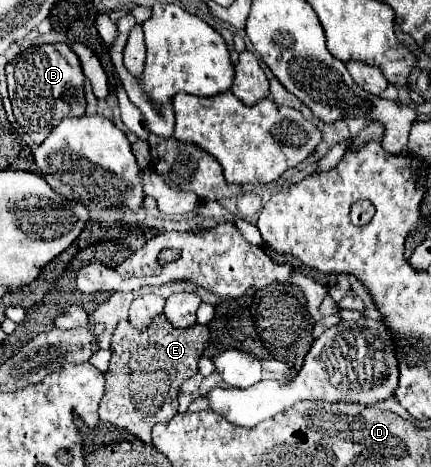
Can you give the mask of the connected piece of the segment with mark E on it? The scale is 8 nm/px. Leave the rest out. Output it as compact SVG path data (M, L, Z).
M157 315L147 329L137 331L127 319L121 321L115 327L113 339L111 339L111 361L109 361L109 371L105 373L105 393L99 403L99 419L109 421L121 429L127 429L145 445L151 445L153 425L171 421L177 415L179 387L185 379L197 373L197 361L203 355L207 343L209 343L209 329L205 325L175 329L175 327L169 327L169 323L161 315Z

